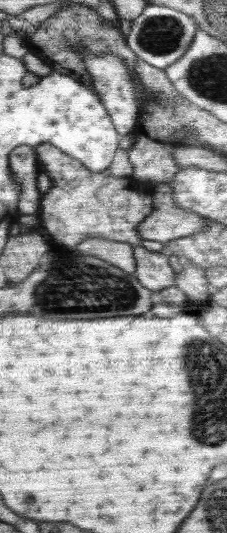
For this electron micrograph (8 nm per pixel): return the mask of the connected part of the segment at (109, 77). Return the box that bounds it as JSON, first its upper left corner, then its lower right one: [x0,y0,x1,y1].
[76,51,139,137]

